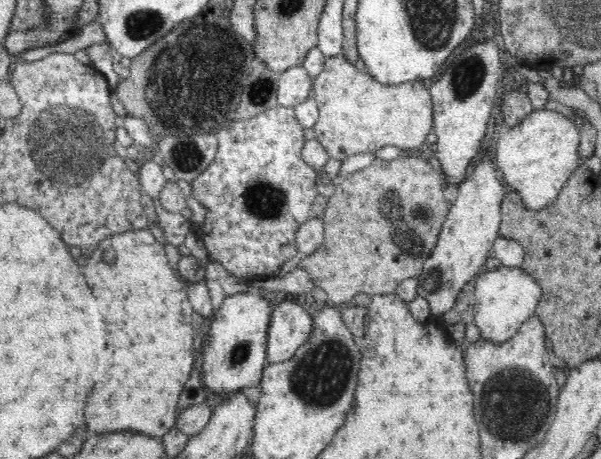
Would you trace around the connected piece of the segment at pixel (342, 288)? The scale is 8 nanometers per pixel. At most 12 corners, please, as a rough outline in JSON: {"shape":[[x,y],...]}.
{"shape":[[406,154],[334,186],[298,266],[337,307],[416,278],[450,208]]}

